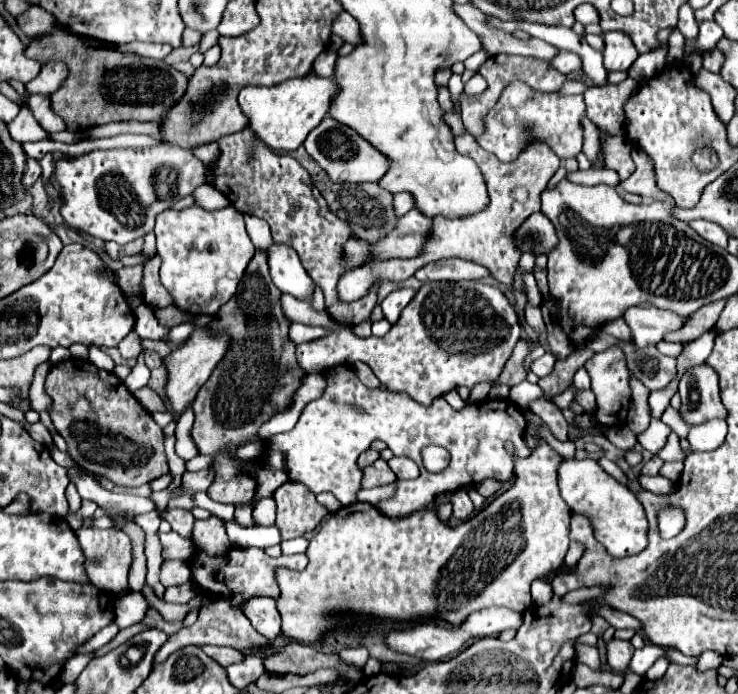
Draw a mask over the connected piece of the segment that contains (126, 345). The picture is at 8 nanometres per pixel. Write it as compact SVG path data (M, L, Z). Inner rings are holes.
M132 330L122 339L122 343L118 345L118 349L120 349L120 353L122 353L124 359L128 359L128 361L130 361L130 359L137 359L142 351L141 338Z

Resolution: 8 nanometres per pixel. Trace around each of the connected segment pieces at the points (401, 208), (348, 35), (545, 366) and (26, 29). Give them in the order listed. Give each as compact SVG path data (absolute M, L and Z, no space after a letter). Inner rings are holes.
M396 193L394 195L394 211L396 215L404 215L408 213L410 209L414 209L414 197L410 193Z
M342 11L340 17L334 19L332 33L338 35L338 37L342 37L344 41L348 41L352 45L358 45L360 43L360 27L358 27L358 21L350 13L346 13L346 11Z
M545 353L531 364L531 371L539 378L548 375L554 367L556 358L551 353Z
M32 5L28 11L24 11L22 15L16 17L16 23L20 27L20 31L28 37L40 35L40 33L52 33L56 29L56 21L50 13L46 13L44 9Z

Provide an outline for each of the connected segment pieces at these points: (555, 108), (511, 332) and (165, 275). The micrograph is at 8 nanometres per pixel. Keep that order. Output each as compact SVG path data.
M510 83L498 105L484 117L484 133L476 137L480 147L494 153L500 161L512 161L528 145L530 139L542 139L548 143L560 159L576 157L582 151L582 125L580 119L586 113L582 95L564 97L558 93L532 91L526 83Z
M432 281L424 283L420 291L414 295L414 299L404 307L400 319L384 337L356 337L350 329L336 329L332 335L316 341L308 341L298 345L296 359L300 363L300 369L310 375L324 371L338 363L356 363L364 361L372 367L374 375L380 379L380 383L388 391L404 391L414 401L422 405L430 405L436 397L442 397L444 393L456 389L456 387L468 387L472 389L476 383L492 383L490 399L508 399L510 388L500 385L498 377L504 369L504 363L512 355L514 345L520 339L520 321L510 305L510 301L504 297L504 293L498 287L484 285L478 281Z
M232 205L208 213L202 207L182 211L166 209L158 215L154 227L158 255L162 257L160 279L174 297L174 305L192 315L214 315L234 293L250 263L256 247L252 245L244 217Z

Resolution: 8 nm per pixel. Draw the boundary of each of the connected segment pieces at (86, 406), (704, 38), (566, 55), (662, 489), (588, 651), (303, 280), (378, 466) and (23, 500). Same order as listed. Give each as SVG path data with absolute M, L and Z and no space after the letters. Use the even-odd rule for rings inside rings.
M72 345L70 353L76 359L52 365L44 391L52 399L48 409L52 423L64 437L72 459L88 473L106 477L120 487L140 487L168 473L164 433L150 415L167 411L165 400L146 386L132 395L114 373L88 363L88 347L84 345Z
M702 21L700 23L700 35L696 41L686 41L686 49L690 49L690 53L694 49L700 51L708 51L712 47L716 47L716 43L722 39L722 31L720 25L716 21Z
M560 51L560 55L552 61L552 67L560 69L564 75L568 75L572 71L580 71L582 69L582 61L580 61L580 57L576 53Z
M638 475L638 483L644 489L648 489L652 493L658 493L658 495L660 493L670 493L670 491L676 489L676 485L672 481L668 481L668 479L664 479L664 477L644 477L644 475Z
M588 645L576 647L576 661L588 665L588 667L594 669L594 671L600 671L599 651L596 651L594 647L588 647Z
M272 243L272 247L268 249L268 265L270 265L270 277L282 293L290 293L300 301L312 297L314 283L304 271L292 247Z
M382 459L374 461L370 467L364 467L362 473L364 473L364 477L362 477L362 487L364 489L382 487L382 485L390 485L390 483L396 481L396 475L388 467L388 463L382 461Z
M19 493L16 499L8 506L3 508L6 514L18 514L30 509L30 498L25 493Z

